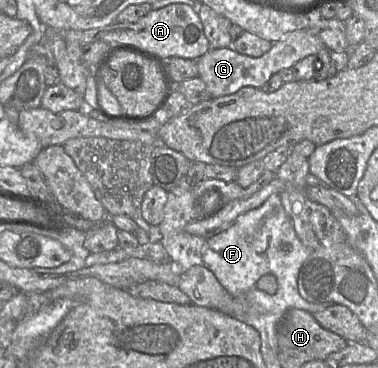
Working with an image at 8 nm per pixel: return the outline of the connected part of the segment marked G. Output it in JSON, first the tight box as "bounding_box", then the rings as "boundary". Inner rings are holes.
{"bounding_box":[198,28,325,98],"boundary":[[[302,28],[284,35],[273,43],[264,55],[254,58],[235,51],[232,46],[210,49],[198,58],[198,76],[205,82],[209,98],[218,98],[236,93],[242,87],[262,88],[263,85],[282,69],[292,68],[297,62],[310,55],[318,54],[325,46],[309,28]]]}

